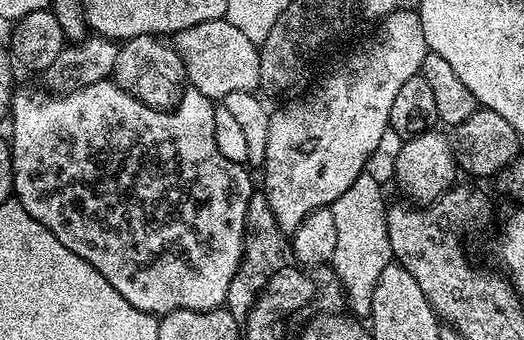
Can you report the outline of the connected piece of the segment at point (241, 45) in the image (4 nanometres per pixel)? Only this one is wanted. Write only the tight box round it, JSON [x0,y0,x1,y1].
[174,18,260,101]

